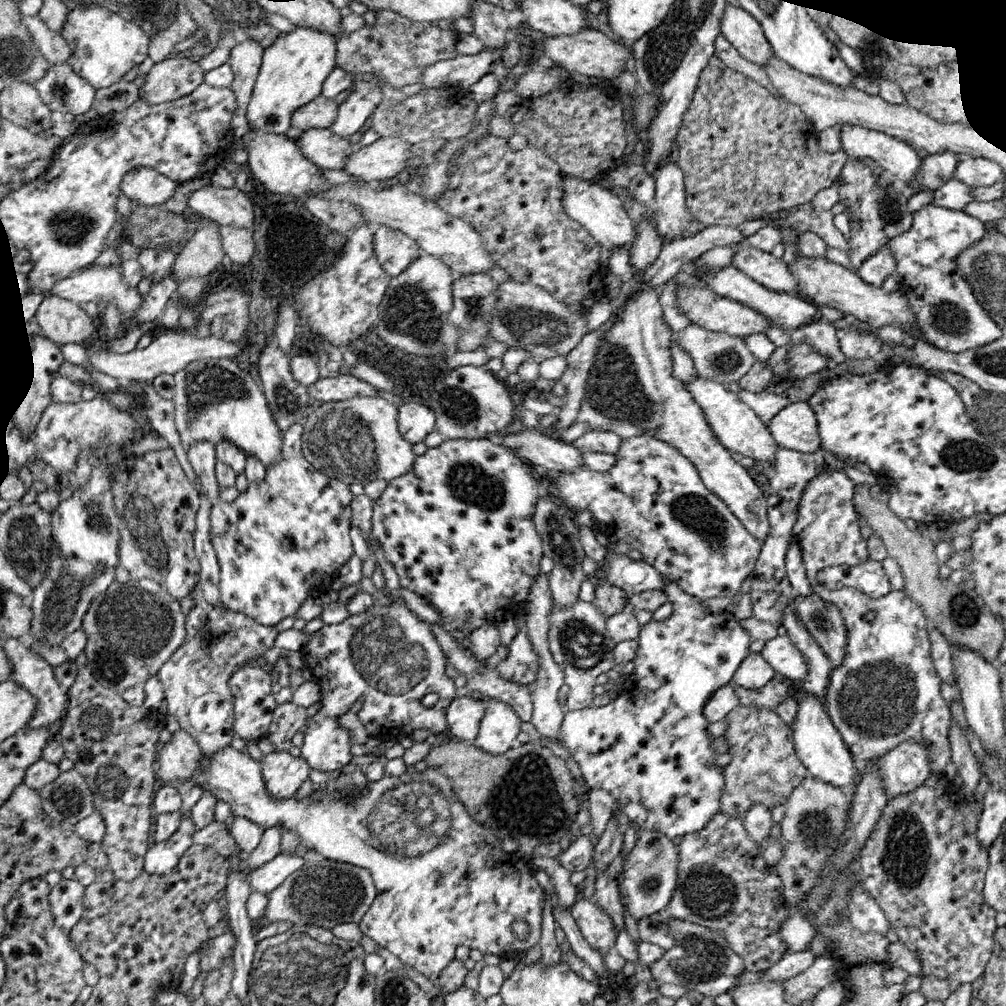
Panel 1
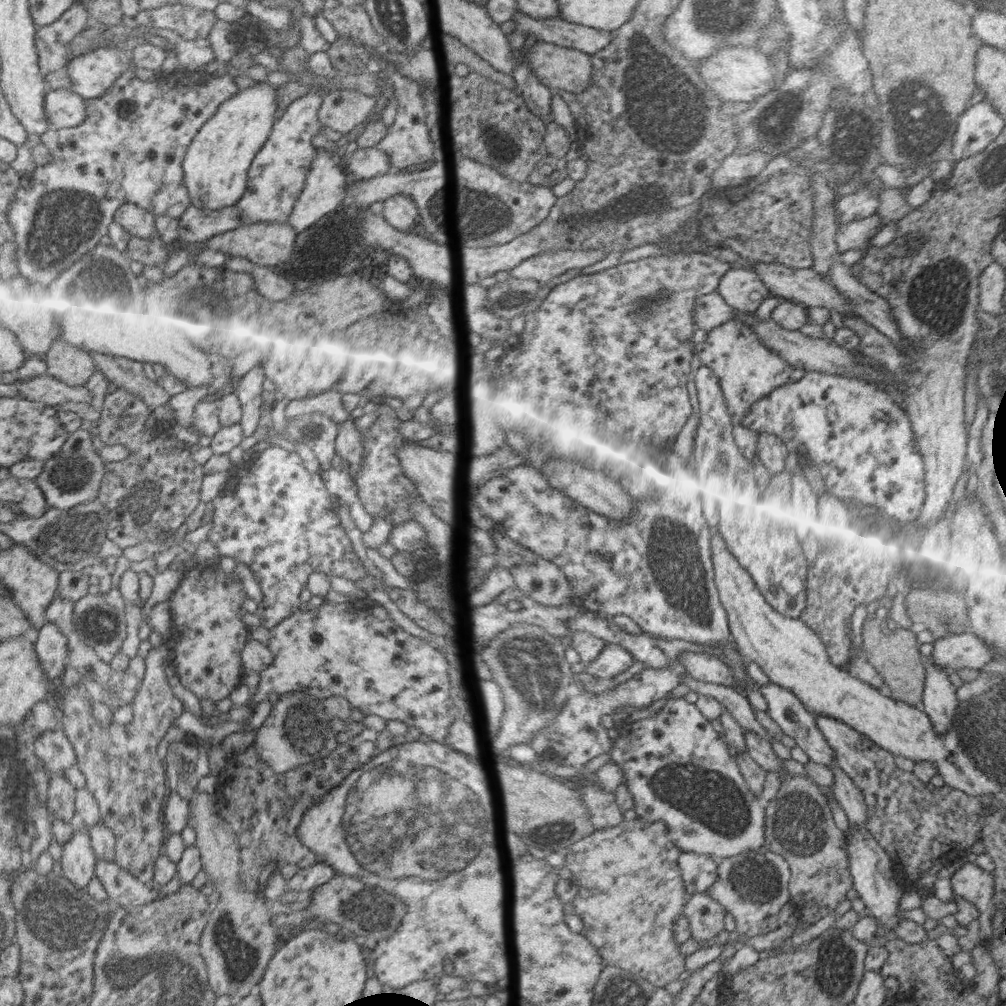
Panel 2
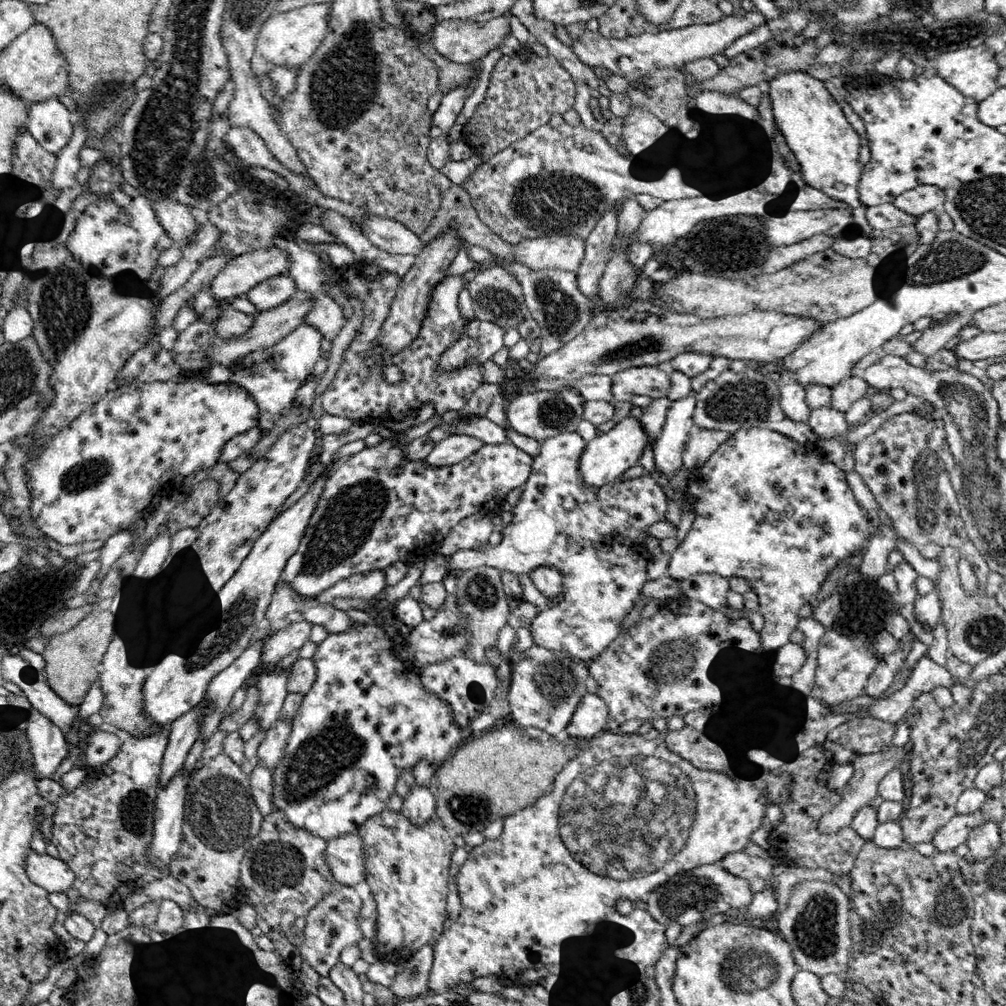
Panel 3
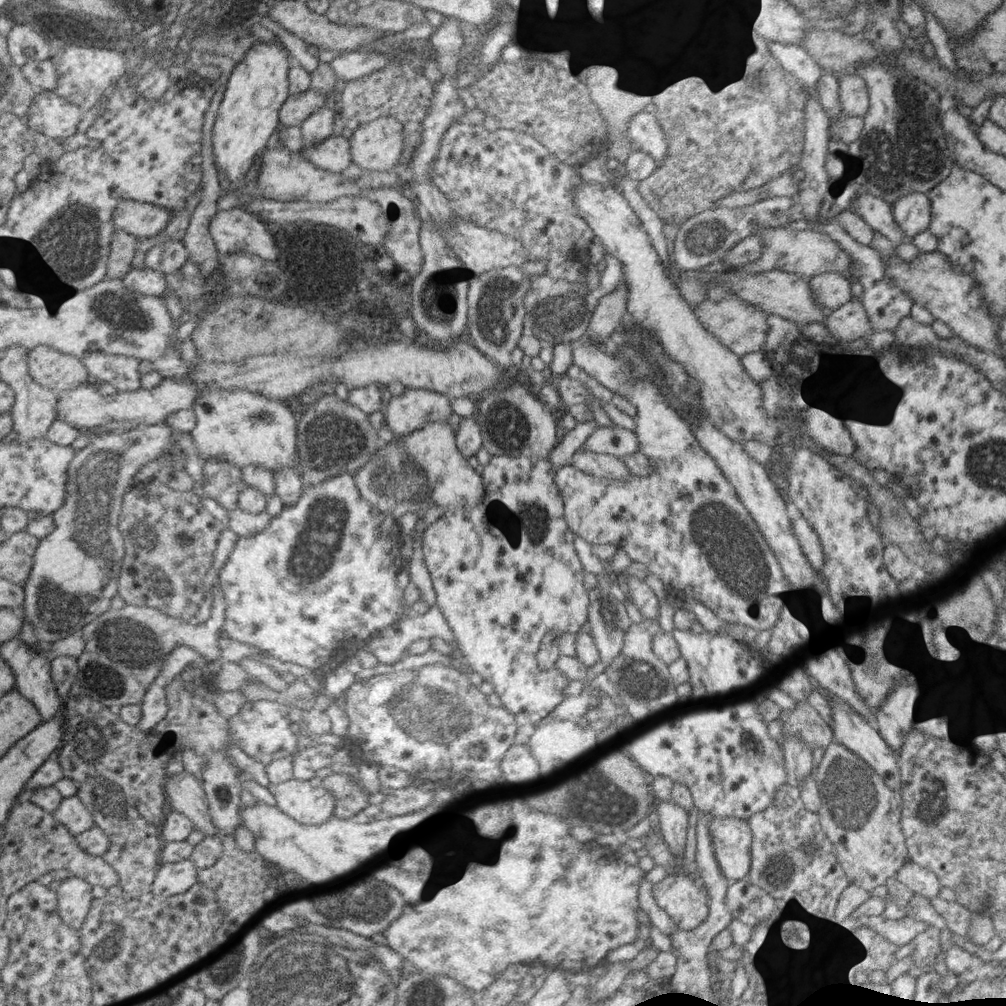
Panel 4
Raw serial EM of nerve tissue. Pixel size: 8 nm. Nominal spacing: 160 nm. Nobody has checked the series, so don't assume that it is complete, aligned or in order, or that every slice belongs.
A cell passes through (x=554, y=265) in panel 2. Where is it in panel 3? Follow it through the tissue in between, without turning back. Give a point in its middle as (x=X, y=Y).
(x=392, y=238)

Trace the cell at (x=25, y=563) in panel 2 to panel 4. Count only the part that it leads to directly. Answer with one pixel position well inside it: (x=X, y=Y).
(x=33, y=667)

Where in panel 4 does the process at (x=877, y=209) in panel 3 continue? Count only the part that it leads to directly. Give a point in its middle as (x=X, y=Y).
(x=168, y=257)

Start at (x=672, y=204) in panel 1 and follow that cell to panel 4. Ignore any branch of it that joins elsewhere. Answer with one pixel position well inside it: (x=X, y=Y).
(x=643, y=131)

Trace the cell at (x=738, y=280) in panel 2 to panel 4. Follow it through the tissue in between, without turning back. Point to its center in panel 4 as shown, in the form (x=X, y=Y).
(x=832, y=291)

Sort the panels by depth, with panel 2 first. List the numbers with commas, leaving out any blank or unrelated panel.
2, 3, 4, 1

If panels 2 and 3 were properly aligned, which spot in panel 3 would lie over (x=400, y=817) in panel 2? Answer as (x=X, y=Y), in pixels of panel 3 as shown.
(x=634, y=812)

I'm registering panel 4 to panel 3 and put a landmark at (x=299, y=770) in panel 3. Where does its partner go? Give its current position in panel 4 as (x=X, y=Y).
(x=779, y=759)

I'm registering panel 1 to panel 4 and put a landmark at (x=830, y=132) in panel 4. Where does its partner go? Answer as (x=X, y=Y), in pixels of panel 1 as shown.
(x=812, y=174)

